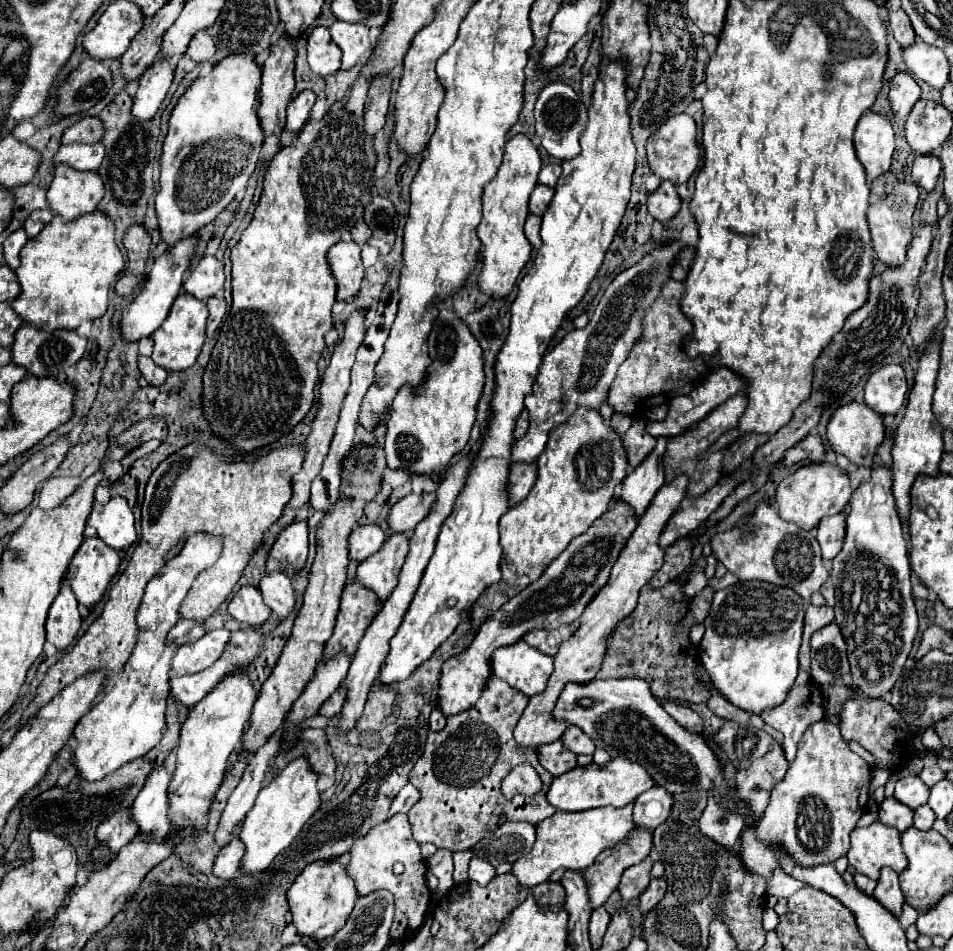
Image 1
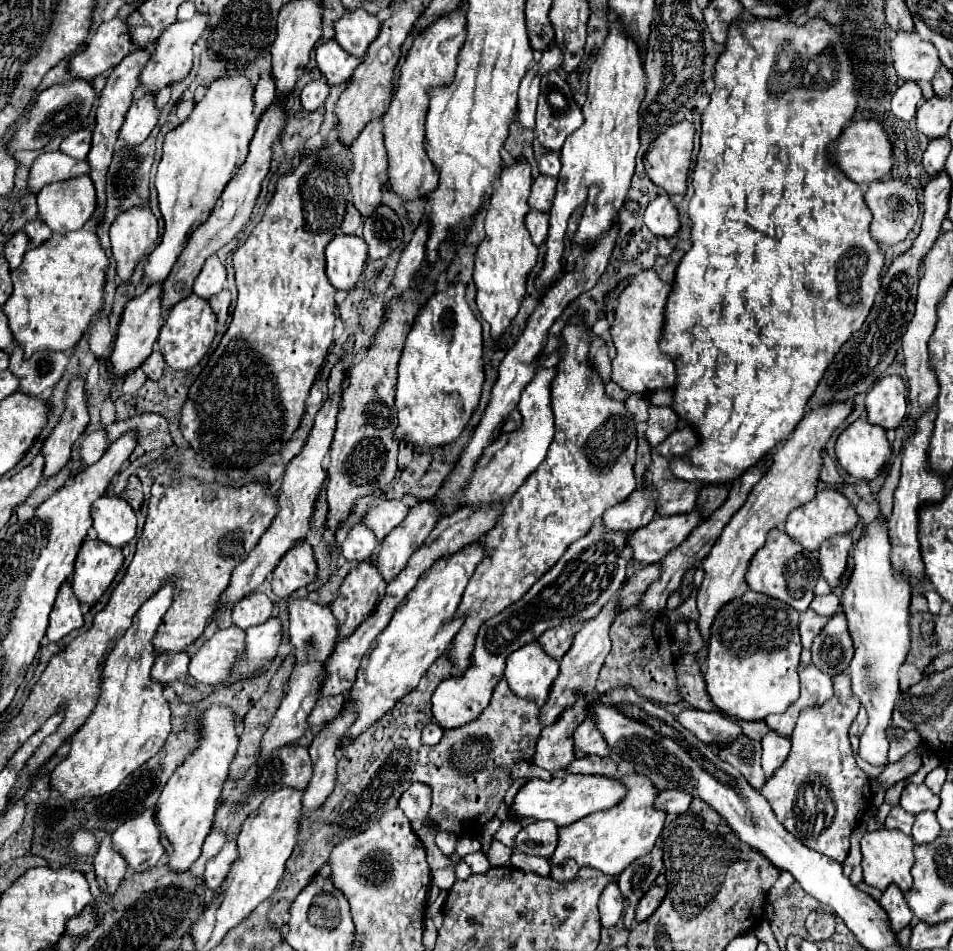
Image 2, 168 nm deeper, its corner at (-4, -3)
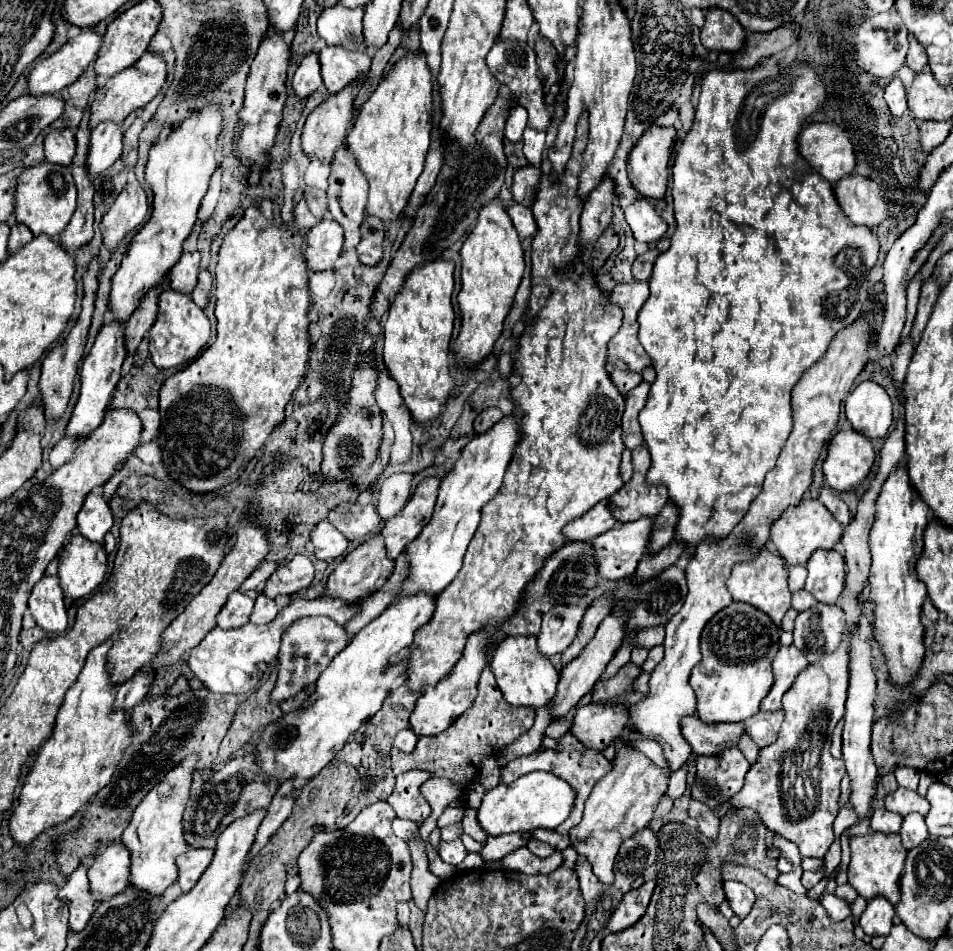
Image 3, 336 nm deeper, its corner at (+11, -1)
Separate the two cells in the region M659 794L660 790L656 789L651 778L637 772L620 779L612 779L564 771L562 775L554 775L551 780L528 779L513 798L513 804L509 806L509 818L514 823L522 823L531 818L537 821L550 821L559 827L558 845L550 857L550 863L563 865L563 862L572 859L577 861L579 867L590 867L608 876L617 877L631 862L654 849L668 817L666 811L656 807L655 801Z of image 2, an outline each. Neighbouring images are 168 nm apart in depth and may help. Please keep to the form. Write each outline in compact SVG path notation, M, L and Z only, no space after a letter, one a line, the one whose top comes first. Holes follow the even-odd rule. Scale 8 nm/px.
M564 771L562 775L554 775L551 780L528 779L513 798L513 804L509 806L509 818L514 823L522 823L531 818L537 821L550 821L559 828L564 828L587 817L588 814L611 809L622 800L626 792L627 789L620 779Z
M637 772L623 776L620 781L627 792L617 805L588 814L573 825L559 828L558 845L550 857L550 863L563 865L563 862L572 859L577 861L579 867L590 867L608 876L617 877L631 862L654 849L668 817L666 811L655 804L660 790L656 789L651 778Z

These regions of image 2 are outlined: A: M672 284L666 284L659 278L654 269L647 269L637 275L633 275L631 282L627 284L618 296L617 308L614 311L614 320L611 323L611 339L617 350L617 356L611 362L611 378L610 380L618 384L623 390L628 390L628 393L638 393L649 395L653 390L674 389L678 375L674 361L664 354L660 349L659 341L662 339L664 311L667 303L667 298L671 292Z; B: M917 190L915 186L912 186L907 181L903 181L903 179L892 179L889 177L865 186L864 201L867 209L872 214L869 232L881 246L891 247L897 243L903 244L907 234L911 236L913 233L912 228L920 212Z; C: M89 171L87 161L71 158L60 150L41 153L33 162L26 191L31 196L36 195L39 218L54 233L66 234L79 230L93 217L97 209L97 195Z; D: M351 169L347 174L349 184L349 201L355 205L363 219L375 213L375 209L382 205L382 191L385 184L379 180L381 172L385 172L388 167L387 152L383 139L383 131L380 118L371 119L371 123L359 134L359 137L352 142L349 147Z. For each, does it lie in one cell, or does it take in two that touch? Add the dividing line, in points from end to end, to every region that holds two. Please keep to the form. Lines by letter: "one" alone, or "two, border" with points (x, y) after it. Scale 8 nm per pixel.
A: one
B: one
C: two, border (87, 174), (77, 174), (61, 181), (47, 183), (36, 195)
D: one

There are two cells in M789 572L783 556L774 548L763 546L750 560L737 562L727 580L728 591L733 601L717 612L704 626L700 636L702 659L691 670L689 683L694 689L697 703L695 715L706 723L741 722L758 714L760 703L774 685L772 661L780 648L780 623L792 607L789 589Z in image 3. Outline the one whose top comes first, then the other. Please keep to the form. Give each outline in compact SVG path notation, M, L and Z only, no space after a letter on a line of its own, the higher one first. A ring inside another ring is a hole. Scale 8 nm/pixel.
M763 546L752 559L737 562L733 566L730 579L727 580L727 587L733 601L745 602L763 610L780 627L783 616L792 607L793 597L788 580L789 572L783 556L780 556L774 548Z
M732 601L704 626L702 659L691 670L689 683L697 703L695 715L706 723L741 722L758 714L760 703L774 685L772 661L780 648L781 629L763 610Z

